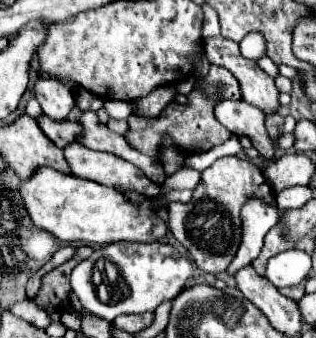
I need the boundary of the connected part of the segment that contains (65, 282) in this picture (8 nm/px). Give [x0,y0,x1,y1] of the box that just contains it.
[35,246,91,308]

